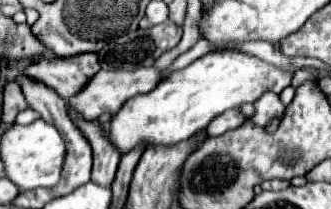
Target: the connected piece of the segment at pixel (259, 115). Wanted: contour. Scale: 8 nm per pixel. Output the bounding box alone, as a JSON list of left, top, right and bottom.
[250,93,284,127]

